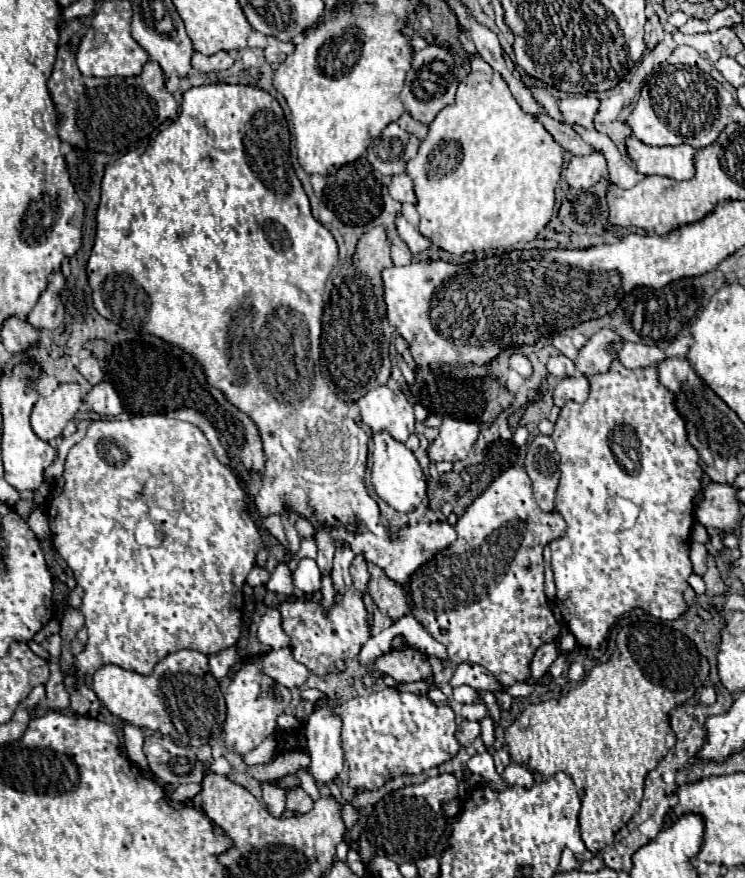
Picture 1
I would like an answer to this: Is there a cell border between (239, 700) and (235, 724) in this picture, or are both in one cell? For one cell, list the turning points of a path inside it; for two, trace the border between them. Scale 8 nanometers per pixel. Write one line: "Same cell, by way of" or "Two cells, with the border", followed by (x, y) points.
Same cell, by way of (240, 714)

